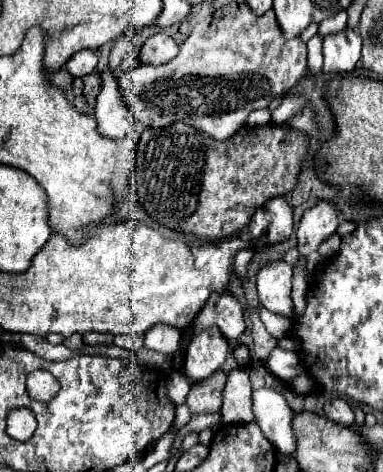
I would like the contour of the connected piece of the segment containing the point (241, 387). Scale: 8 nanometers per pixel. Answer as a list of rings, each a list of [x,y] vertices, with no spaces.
[[[239,369],[231,371],[227,375],[227,383],[225,383],[225,391],[223,391],[223,405],[221,405],[223,423],[253,421],[253,415],[249,411],[249,401],[251,401],[249,375]]]

